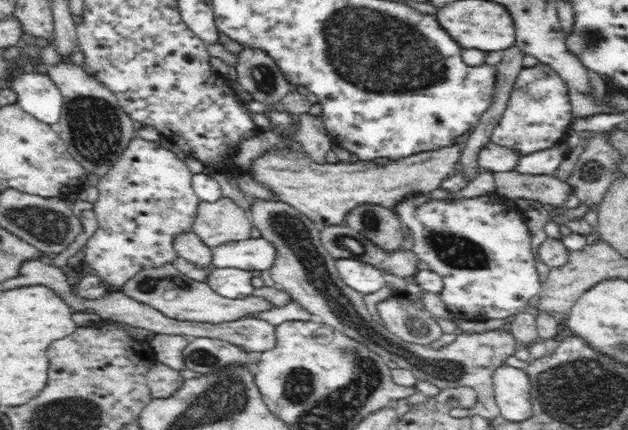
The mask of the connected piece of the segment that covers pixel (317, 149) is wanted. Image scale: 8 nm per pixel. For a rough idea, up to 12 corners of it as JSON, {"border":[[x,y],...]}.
{"border":[[300,115],[288,140],[316,163],[334,142],[323,116]]}

